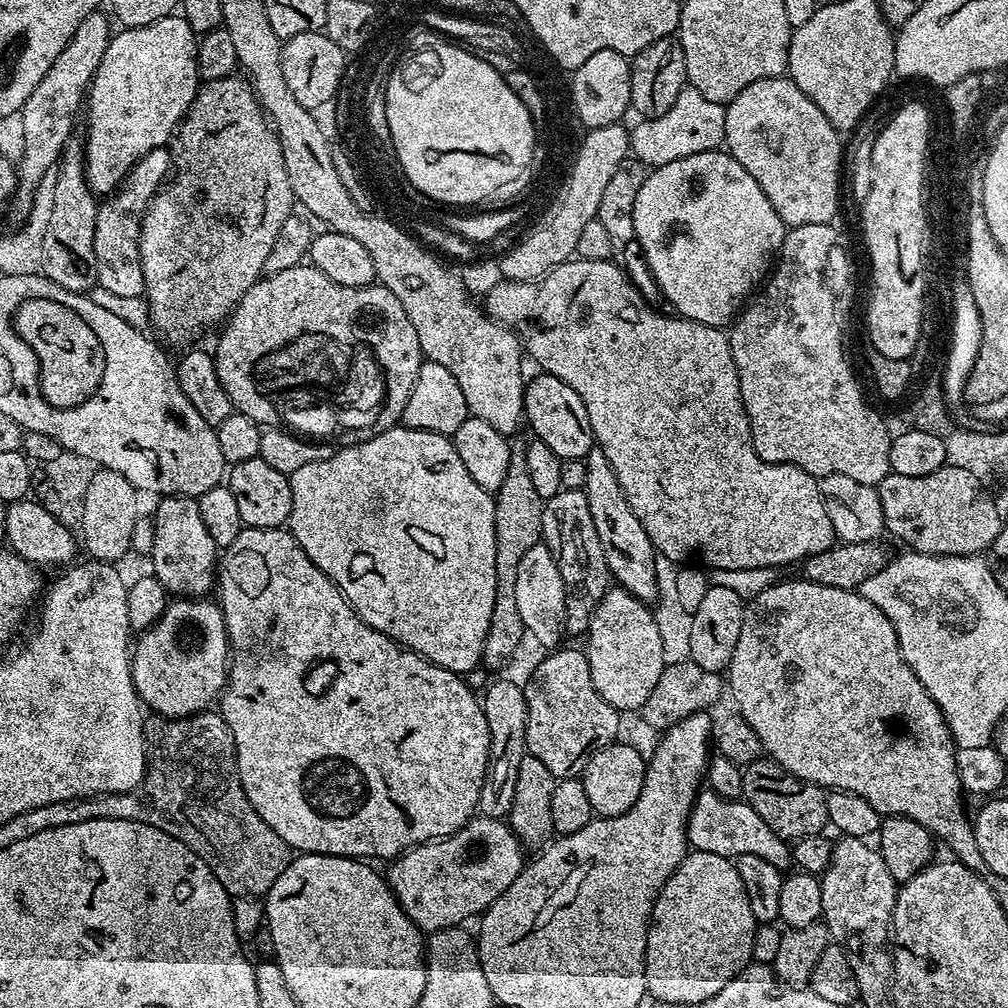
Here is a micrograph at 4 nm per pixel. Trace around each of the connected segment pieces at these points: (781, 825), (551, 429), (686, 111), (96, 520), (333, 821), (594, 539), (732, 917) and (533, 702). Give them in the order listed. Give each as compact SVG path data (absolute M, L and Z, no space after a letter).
M770 758L755 760L743 769L741 790L744 803L752 807L754 814L758 814L778 838L795 842L807 836L821 835L829 827L825 789L790 774Z
M547 374L539 375L533 380L531 377L524 390L524 416L526 424L532 427L531 435L535 439L546 442L546 446L550 446L550 450L554 450L554 454L558 454L561 460L584 460L594 447L594 437L590 430L590 417L586 415L586 406L582 398L574 394L574 390L570 390L570 386L562 382L562 378L554 378Z
M685 86L678 94L674 106L666 110L658 118L647 118L639 121L640 125L630 132L630 152L635 159L645 166L669 164L678 158L686 158L690 154L711 152L724 144L725 105L710 102L710 98L702 98L698 90Z
M109 468L93 471L89 485L86 486L84 509L79 527L82 536L82 548L89 552L96 562L120 562L124 555L129 555L134 534L134 522L141 515L142 508L136 505L138 493L135 486L126 482L122 474Z
M241 527L238 538L234 538L225 556L228 557L225 560L223 557L218 564L218 603L224 615L224 628L228 631L230 659L228 679L218 697L218 711L226 726L230 726L242 790L246 790L250 806L258 810L258 818L262 818L262 822L266 822L266 826L270 826L270 830L297 853L353 858L377 856L383 862L391 861L418 844L452 836L473 819L478 812L478 794L488 769L490 726L486 726L483 703L468 687L463 675L431 664L425 656L419 656L409 648L401 648L389 636L360 619L336 583L310 562L292 533L284 528Z
M561 490L554 498L544 501L542 530L542 542L552 551L558 574L562 574L566 602L564 626L567 635L583 637L587 633L598 602L602 602L610 587L606 554L602 554L602 542L598 542L598 530L594 530L594 518L590 518L590 506L583 490Z
M689 851L656 895L652 907L644 959L647 995L653 1001L678 1002L681 1006L714 998L714 994L718 994L726 982L748 967L754 950L756 926L754 910L750 910L750 898L735 863L726 856Z
M557 647L549 651L548 656L528 676L528 684L523 685L526 698L526 752L538 758L550 770L550 773L561 780L579 777L592 755L607 744L613 743L620 732L621 713L616 711L598 690L594 690L594 678L590 678L590 662L587 651L576 648Z

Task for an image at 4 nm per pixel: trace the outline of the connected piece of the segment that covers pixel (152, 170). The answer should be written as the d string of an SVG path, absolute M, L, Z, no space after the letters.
M167 147L144 156L126 173L120 187L99 205L94 222L94 262L96 283L102 290L110 290L122 298L144 296L144 279L140 261L140 223L162 185L173 171L172 156Z

